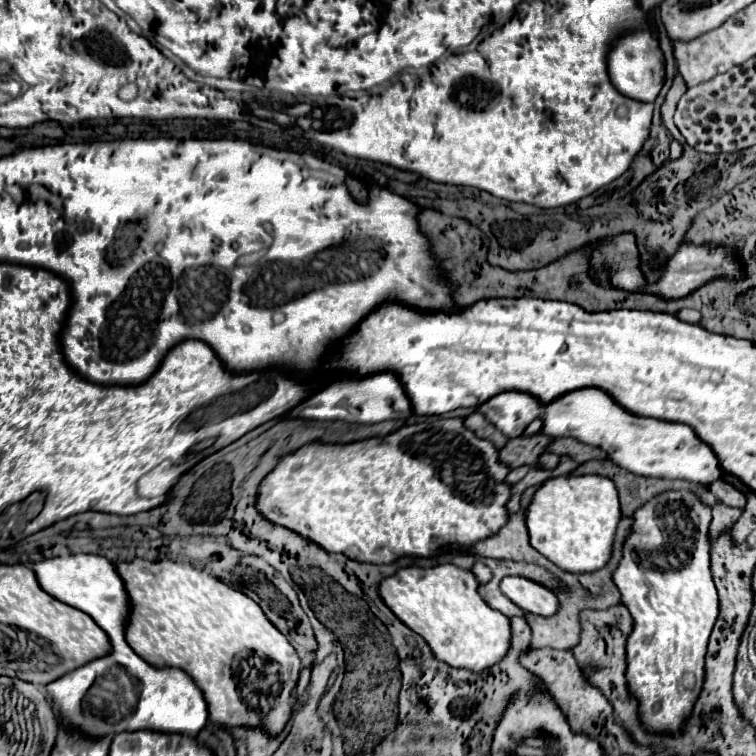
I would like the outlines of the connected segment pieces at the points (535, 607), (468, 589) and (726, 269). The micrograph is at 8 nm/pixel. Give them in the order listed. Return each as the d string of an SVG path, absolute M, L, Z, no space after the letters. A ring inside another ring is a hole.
M504 576L504 580L500 582L500 590L524 612L540 616L552 616L552 612L556 612L556 594L530 578Z
M454 564L402 568L394 576L382 580L380 596L408 628L428 642L438 660L454 668L484 672L508 654L512 640L510 622L482 600L478 594L478 580L470 570L462 570Z
M682 244L654 284L656 292L664 292L664 296L684 296L712 276L740 276L740 264L732 264L724 248L708 252L708 248L684 248Z

